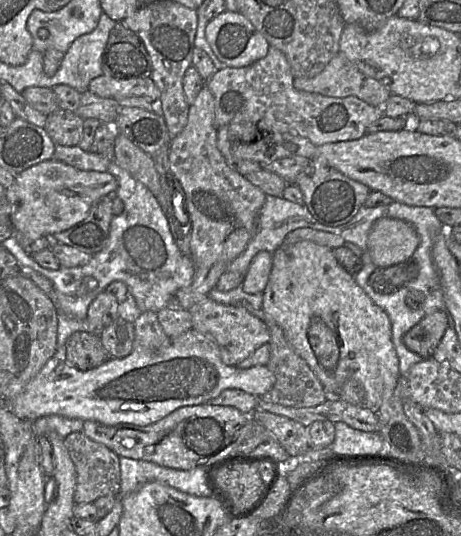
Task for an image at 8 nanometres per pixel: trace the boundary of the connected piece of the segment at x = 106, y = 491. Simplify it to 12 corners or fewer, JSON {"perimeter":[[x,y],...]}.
{"perimeter":[[83,431],[64,442],[75,503],[118,496],[119,456]]}

